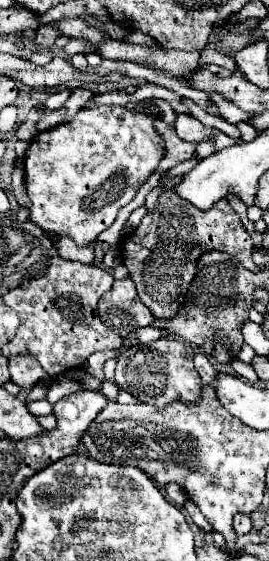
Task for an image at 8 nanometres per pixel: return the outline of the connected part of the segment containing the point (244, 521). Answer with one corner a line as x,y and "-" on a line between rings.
238,513
238,515
234,517
234,531
236,531
236,535
242,537
242,535
248,533
250,529
252,529
252,521
250,521
250,517

